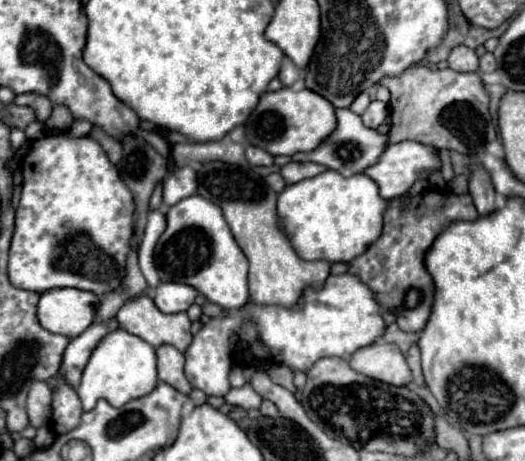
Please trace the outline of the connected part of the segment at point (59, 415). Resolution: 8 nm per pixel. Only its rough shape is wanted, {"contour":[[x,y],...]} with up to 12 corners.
{"contour":[[54,381],[52,431],[66,435],[82,421],[74,389]]}

